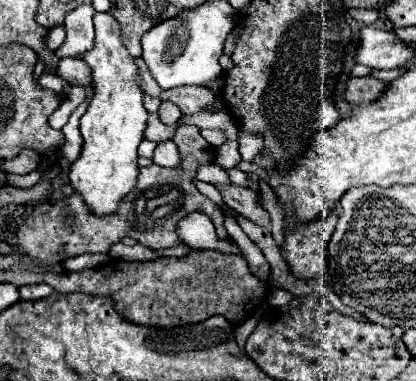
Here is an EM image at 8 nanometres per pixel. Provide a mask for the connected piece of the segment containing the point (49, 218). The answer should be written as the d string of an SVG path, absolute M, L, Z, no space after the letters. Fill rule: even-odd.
M178 125L172 141L178 145L182 163L174 169L164 169L164 167L156 167L156 165L140 169L136 187L120 201L116 213L96 217L84 205L84 199L78 193L74 193L66 201L40 203L32 211L32 215L28 215L26 221L18 227L18 233L16 233L18 251L16 253L26 253L40 263L56 265L70 257L82 255L82 253L108 253L110 245L122 241L124 237L132 237L134 241L142 243L150 249L168 249L168 247L182 243L176 233L178 221L194 211L200 211L212 219L220 239L230 239L224 229L224 215L222 215L220 207L214 205L206 195L202 195L194 185L196 169L204 163L214 163L210 145L202 139L200 129L194 125ZM64 209L68 209L72 215L72 221L74 221L72 229L66 229L62 223Z

